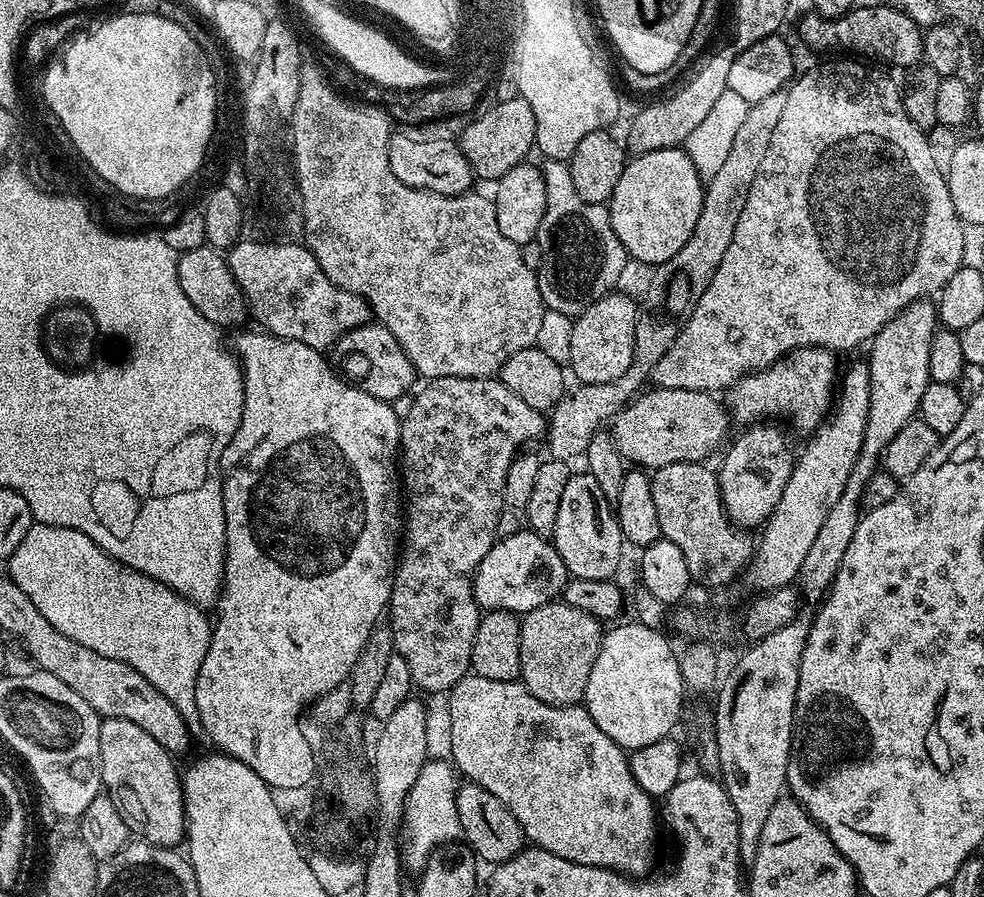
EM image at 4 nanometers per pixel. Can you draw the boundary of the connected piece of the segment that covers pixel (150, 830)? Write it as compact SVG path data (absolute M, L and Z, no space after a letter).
M126 718L101 719L98 742L103 791L118 806L118 814L126 818L129 833L147 844L176 848L179 840L185 839L186 829L182 772L172 761L173 753L158 746L142 726L126 722Z

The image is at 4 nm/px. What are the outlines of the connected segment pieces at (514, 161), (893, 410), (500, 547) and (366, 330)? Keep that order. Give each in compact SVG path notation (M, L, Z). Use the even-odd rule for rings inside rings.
M519 95L510 98L510 102L493 104L493 108L486 109L481 116L473 115L467 121L469 124L464 133L458 136L460 149L466 162L470 162L473 177L480 179L481 176L489 182L501 180L514 166L525 163L529 159L528 151L533 151L536 142L536 123L530 102Z
M931 299L916 300L902 309L897 316L890 318L876 337L871 340L867 349L866 363L870 370L870 410L866 422L866 434L862 438L862 450L854 462L854 470L842 490L842 496L830 514L826 514L826 522L818 530L814 543L810 545L810 554L802 561L798 577L798 592L801 597L823 597L831 588L838 574L838 566L842 566L842 557L850 546L850 538L854 538L854 530L862 515L862 501L866 484L881 467L886 446L906 422L910 422L919 413L922 394L926 394L926 386L930 383L930 342L938 331L936 305Z
M521 530L510 534L510 538L497 539L478 566L472 589L481 609L525 614L555 601L569 579L566 562L562 562L562 554L558 554L551 539L531 530Z
M369 322L347 332L334 345L335 352L335 363L338 368L340 363L339 371L344 379L379 400L395 402L398 398L409 395L413 391L412 383L418 380L416 368L410 358L406 358L398 338L394 338L394 334L390 334L390 330L378 322Z

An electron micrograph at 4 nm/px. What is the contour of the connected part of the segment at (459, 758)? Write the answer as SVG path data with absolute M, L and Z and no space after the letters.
M469 674L461 678L455 686L452 687L451 691L447 693L446 699L448 699L448 712L446 708L446 731L450 736L450 746L452 747L450 760L454 765L455 771L459 773L465 781L474 783L484 790L490 791L494 794L498 801L502 802L503 806L506 806L507 810L510 810L514 818L517 819L518 826L524 832L525 841L531 842L535 847L546 850L550 854L558 854L558 858L566 858L570 862L575 864L581 864L582 866L598 866L599 868L608 868L611 872L623 872L624 875L633 878L644 878L649 875L648 872L652 868L652 859L656 856L656 820L658 824L658 808L654 805L653 797L646 794L646 790L642 790L642 786L638 786L638 782L634 782L634 774L630 774L630 766L628 765L628 752L625 749L620 748L610 738L606 738L606 734L602 734L602 730L598 730L598 722L594 722L594 718L590 718L587 708L580 704L564 705L564 706L552 706L547 705L546 702L539 701L538 698L530 694L530 690L524 687L520 682L513 682L507 680L506 682L498 682L497 680L491 680L490 678L482 678L475 674Z

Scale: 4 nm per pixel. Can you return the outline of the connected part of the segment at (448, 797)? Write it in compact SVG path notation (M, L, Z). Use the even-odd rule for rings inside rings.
M429 759L404 803L402 860L407 867L409 864L413 870L423 868L428 855L437 846L461 839L458 809L455 806L457 789L458 778L453 765L447 759Z

